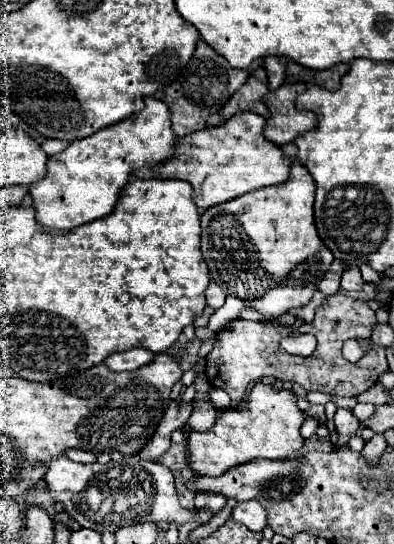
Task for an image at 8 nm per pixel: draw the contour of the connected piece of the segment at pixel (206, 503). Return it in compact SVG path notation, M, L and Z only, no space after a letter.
M195 495L195 507L201 511L211 511L211 513L219 513L225 507L227 499L221 499L219 495Z

